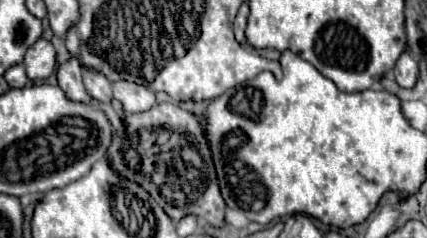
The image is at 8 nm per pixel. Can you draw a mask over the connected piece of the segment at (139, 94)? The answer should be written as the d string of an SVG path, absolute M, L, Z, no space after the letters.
M115 82L113 84L113 96L115 100L119 100L123 104L123 112L125 114L133 114L133 112L145 112L151 106L155 106L155 94L139 84L133 82Z

